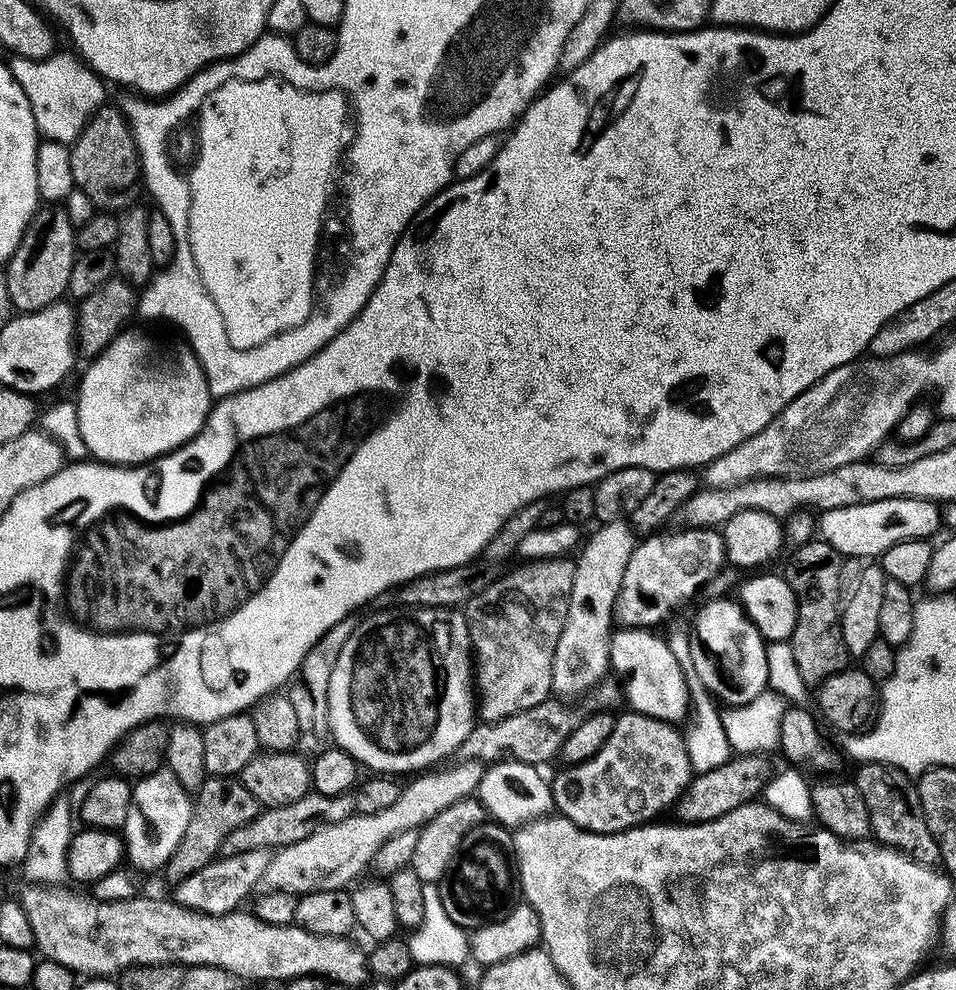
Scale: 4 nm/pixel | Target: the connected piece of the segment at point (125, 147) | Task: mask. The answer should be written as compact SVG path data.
M105 106L100 108L88 119L84 129L70 147L72 149L70 171L74 174L76 187L82 190L82 194L90 197L90 202L94 202L94 206L98 210L120 214L137 203L136 195L142 192L140 155L132 137L132 127L128 125L128 119L125 118L119 107Z

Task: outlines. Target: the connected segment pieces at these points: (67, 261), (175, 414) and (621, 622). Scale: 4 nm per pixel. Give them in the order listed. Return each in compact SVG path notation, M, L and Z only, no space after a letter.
M62 206L37 207L3 273L17 313L37 312L65 299L70 269L78 255L76 229Z
M125 330L91 361L80 380L80 393L74 396L78 410L78 430L82 430L82 442L99 462L135 466L147 463L193 440L204 428L208 411L214 398L208 389L204 367L196 353L181 346L177 352L155 352L152 340L140 332Z
M681 527L680 532L668 531L643 537L633 548L630 562L626 562L626 574L622 574L622 584L612 610L615 623L621 629L655 629L655 624L670 619L687 600L694 599L702 592L708 581L713 580L717 572L725 567L724 538L717 529Z

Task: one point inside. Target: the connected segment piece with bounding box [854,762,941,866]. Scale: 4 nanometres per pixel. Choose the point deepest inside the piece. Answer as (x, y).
(891, 797)

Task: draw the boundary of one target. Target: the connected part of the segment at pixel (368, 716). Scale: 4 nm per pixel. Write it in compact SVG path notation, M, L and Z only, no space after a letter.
M451 608L373 613L357 623L334 665L328 688L327 731L336 739L335 747L349 752L357 765L365 764L373 773L416 774L447 761L447 756L462 746L474 726L474 657L470 651L468 623L459 611Z

